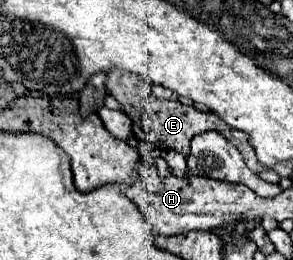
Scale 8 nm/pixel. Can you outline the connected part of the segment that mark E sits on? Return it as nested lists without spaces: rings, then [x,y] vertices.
[[[112,69],[108,71],[108,81],[106,81],[106,91],[116,97],[122,107],[124,107],[124,113],[128,113],[130,119],[138,119],[142,129],[146,131],[146,141],[150,143],[156,143],[158,147],[166,147],[166,149],[176,149],[178,153],[182,155],[188,155],[188,149],[190,149],[190,139],[198,133],[204,133],[204,131],[220,131],[222,135],[226,135],[234,145],[240,147],[240,153],[242,157],[246,159],[246,165],[254,171],[254,173],[262,173],[264,171],[264,165],[258,163],[256,159],[256,151],[252,149],[250,141],[248,141],[248,135],[246,133],[240,133],[236,129],[232,129],[226,121],[220,121],[220,117],[216,117],[216,113],[202,113],[198,111],[196,107],[192,105],[172,105],[172,101],[166,101],[166,99],[156,99],[152,89],[150,89],[150,81],[144,81],[132,73],[126,73],[126,71],[120,71],[120,69]]]

